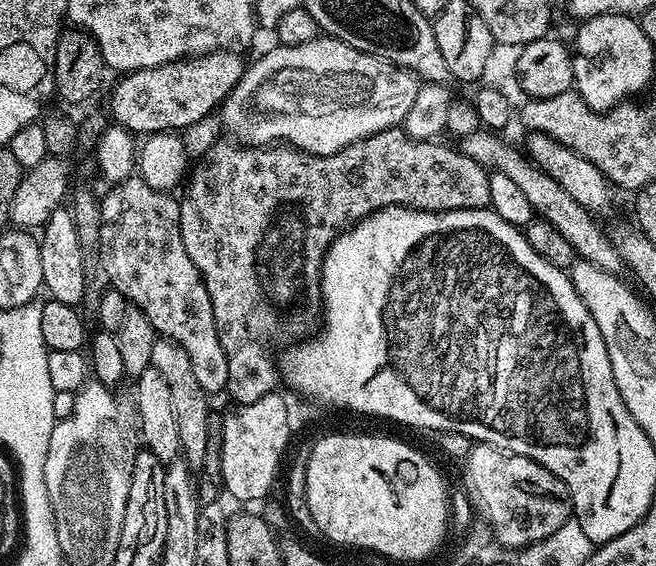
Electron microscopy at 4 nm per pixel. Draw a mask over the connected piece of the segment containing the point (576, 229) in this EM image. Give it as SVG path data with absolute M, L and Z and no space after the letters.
M481 130L463 137L459 141L458 147L470 158L474 158L474 162L478 162L483 168L507 174L509 178L513 179L515 184L525 192L533 213L539 219L550 222L550 226L558 229L566 237L566 242L570 242L570 246L574 246L579 259L606 270L612 276L620 276L625 271L622 254L618 254L613 239L610 236L607 237L603 230L596 225L597 217L582 206L578 206L578 202L574 202L574 198L570 198L570 194L566 194L566 190L562 190L562 186L558 186L558 182L554 182L554 178L550 178L550 174L541 171L535 164L525 159L521 153L520 157L506 141L499 140L496 136L499 135L495 131Z

